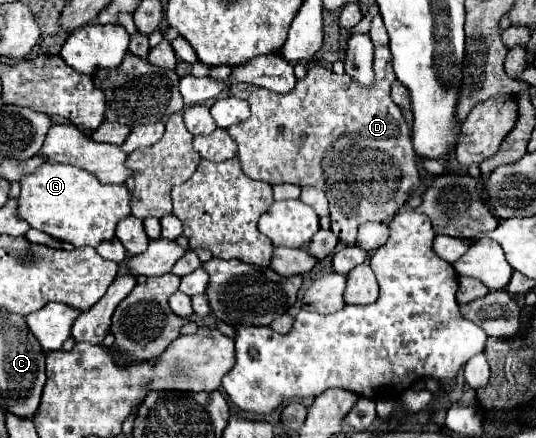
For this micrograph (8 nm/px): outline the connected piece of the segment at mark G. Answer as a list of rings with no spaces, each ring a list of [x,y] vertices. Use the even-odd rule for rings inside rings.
[[[45,162],[35,174],[27,174],[21,180],[19,216],[29,222],[31,228],[41,230],[57,240],[71,242],[73,246],[97,248],[105,240],[115,238],[117,224],[131,216],[131,194],[119,184],[101,184],[87,170],[69,164]]]

